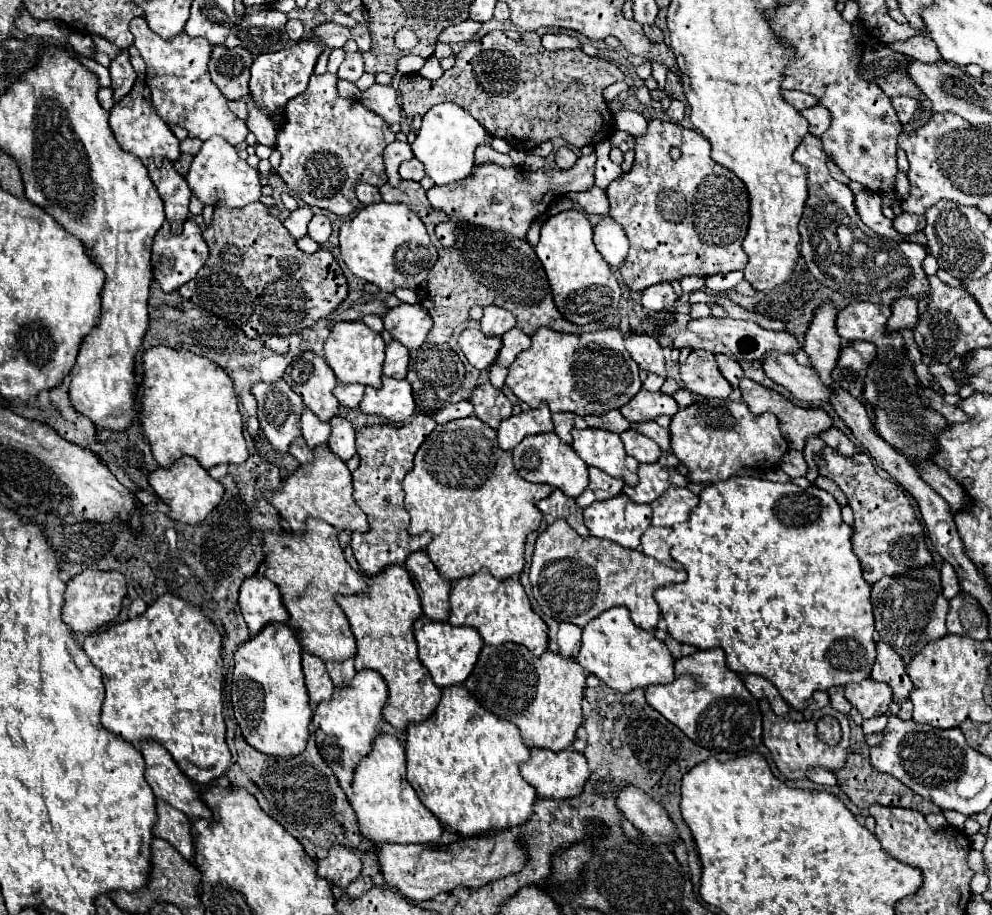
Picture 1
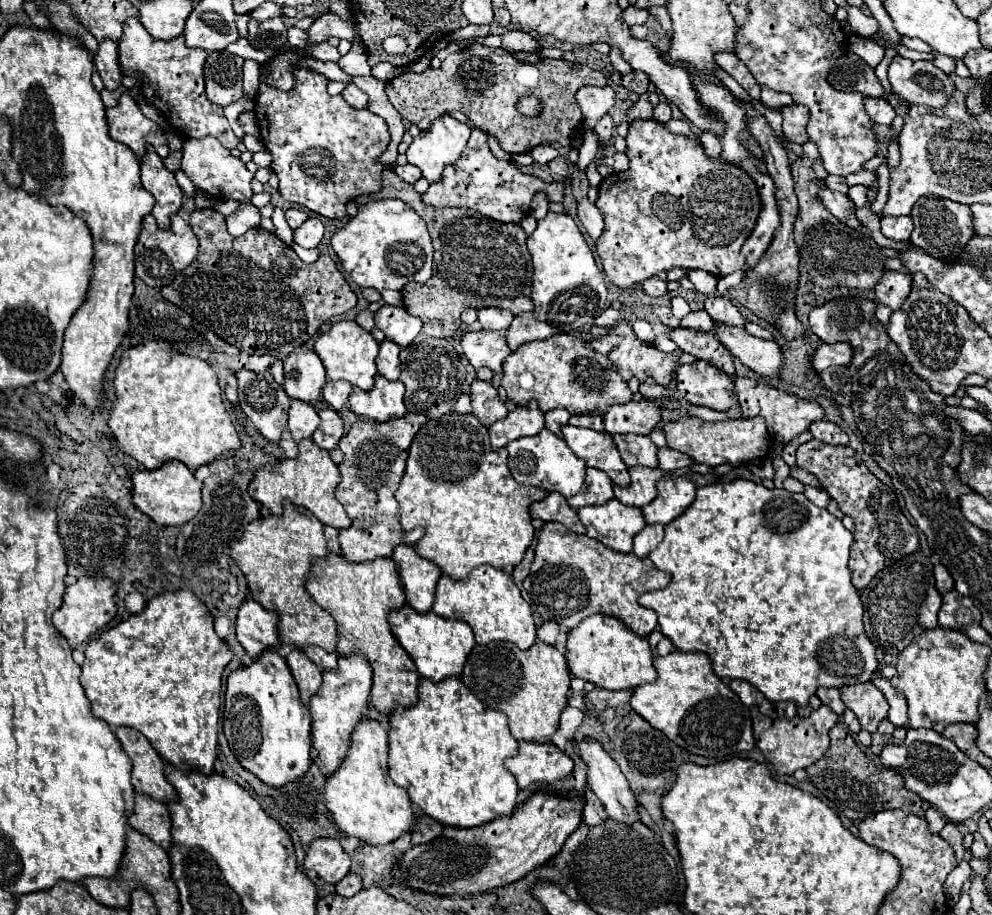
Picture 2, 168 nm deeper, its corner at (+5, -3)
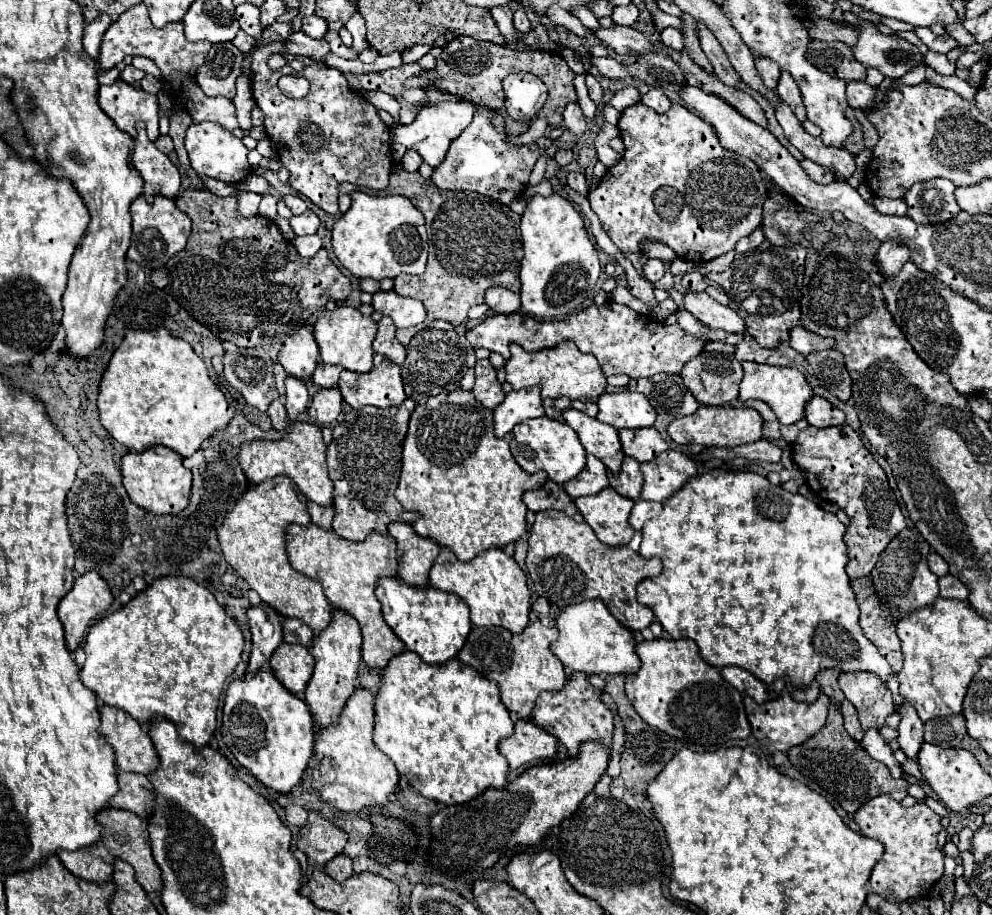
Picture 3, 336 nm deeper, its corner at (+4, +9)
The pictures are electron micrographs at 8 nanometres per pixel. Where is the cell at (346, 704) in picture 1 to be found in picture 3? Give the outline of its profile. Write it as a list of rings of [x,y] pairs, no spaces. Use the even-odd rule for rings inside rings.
[[[334,610],[330,626],[314,636],[310,652],[316,656],[316,668],[306,686],[306,704],[310,706],[314,724],[318,728],[336,726],[348,698],[356,690],[358,670],[362,664],[362,634],[358,622],[352,616]]]

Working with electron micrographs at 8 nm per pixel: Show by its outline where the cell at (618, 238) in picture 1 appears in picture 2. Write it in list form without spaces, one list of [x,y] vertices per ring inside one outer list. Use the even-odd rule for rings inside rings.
[[[585,198],[585,200],[581,200],[581,202],[577,204],[577,214],[579,214],[579,220],[581,220],[581,224],[585,226],[587,234],[589,234],[593,240],[599,240],[599,236],[601,236],[601,232],[603,232],[603,228],[605,228],[605,222],[603,222],[603,216],[601,216],[599,208]]]

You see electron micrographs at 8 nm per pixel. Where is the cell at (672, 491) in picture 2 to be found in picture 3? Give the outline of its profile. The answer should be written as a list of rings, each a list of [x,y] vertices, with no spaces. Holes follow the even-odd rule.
[[[666,450],[654,460],[644,462],[640,468],[644,474],[644,488],[640,498],[662,504],[674,496],[692,474],[698,472],[696,462],[678,450]]]

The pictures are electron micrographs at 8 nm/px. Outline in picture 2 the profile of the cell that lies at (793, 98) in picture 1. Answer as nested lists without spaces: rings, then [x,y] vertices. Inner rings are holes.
[[[761,86],[761,100],[765,106],[769,108],[775,108],[775,106],[787,106],[793,102],[793,98],[785,92],[777,92],[777,90],[771,90],[771,88],[765,88]]]

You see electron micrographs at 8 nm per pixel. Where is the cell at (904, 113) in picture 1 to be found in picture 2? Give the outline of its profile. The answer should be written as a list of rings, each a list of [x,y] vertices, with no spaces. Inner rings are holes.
[[[865,98],[865,112],[875,124],[889,126],[891,120],[895,118],[895,110],[885,98]]]

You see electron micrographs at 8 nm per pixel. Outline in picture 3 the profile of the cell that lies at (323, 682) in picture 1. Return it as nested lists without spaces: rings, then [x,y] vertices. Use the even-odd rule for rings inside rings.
[[[282,642],[270,658],[270,668],[292,694],[304,692],[308,680],[312,678],[314,664],[316,660],[306,646],[288,642]]]

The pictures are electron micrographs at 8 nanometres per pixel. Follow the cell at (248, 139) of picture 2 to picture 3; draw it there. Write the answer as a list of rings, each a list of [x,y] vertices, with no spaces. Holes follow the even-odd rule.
[[[240,74],[238,84],[236,84],[236,96],[234,96],[234,104],[236,104],[236,114],[238,114],[238,124],[244,132],[248,132],[252,128],[250,122],[250,110],[254,106],[254,98],[252,98],[252,88],[250,88],[250,76]]]

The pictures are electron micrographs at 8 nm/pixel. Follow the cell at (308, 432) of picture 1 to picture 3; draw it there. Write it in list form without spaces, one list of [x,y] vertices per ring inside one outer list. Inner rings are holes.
[[[294,376],[286,378],[286,412],[290,420],[304,418],[310,404],[310,394],[306,390],[306,384]]]

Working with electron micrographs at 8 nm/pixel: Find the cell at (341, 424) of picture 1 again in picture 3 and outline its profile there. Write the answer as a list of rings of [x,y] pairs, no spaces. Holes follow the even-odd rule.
[[[330,388],[330,390],[320,390],[308,408],[308,418],[314,424],[320,426],[330,426],[336,422],[336,418],[342,412],[342,394],[338,392],[338,388]]]

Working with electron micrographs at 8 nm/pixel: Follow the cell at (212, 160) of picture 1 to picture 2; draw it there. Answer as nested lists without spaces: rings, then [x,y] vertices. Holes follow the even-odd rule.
[[[205,136],[205,138],[187,138],[183,142],[181,170],[189,176],[189,180],[199,190],[205,190],[207,194],[211,194],[215,198],[249,202],[251,196],[253,196],[253,190],[251,190],[253,174],[245,168],[245,164],[239,158],[231,156],[231,152],[217,138],[211,138],[211,136]]]

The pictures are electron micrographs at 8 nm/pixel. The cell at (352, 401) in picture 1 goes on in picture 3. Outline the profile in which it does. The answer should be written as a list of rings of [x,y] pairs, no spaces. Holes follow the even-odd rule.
[[[318,364],[318,368],[314,370],[314,384],[318,384],[320,388],[336,388],[338,380],[340,380],[340,372],[344,368],[342,366],[332,366],[332,364]]]

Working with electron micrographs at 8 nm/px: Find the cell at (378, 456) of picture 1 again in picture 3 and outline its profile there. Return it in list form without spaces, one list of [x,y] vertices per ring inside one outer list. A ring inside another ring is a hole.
[[[406,398],[398,407],[366,406],[362,410],[350,410],[348,414],[342,414],[334,426],[332,442],[328,444],[328,472],[330,480],[334,482],[336,516],[332,526],[338,536],[362,542],[374,530],[380,534],[388,532],[388,524],[394,520],[410,522],[412,514],[406,512],[396,500],[394,488],[398,486],[402,444],[414,408],[416,402],[412,398]]]

